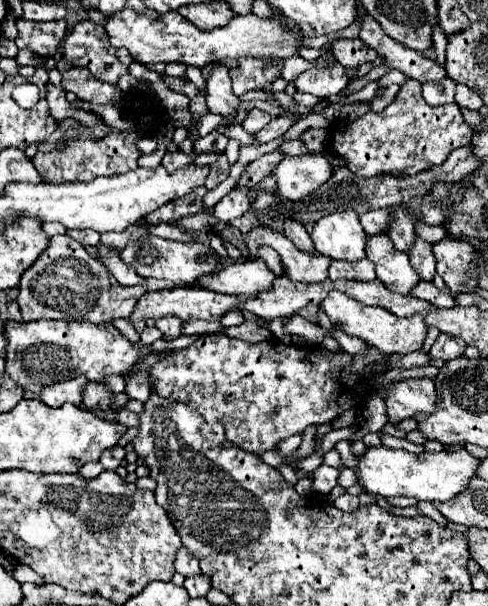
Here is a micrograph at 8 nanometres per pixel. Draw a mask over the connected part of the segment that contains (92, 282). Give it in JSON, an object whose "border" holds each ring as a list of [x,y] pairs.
{"border":[[[52,236],[46,252],[38,256],[38,260],[22,274],[20,278],[20,294],[18,306],[22,318],[32,322],[40,318],[56,318],[56,320],[88,320],[94,324],[110,322],[114,318],[128,318],[138,302],[138,298],[150,290],[178,288],[182,284],[146,278],[138,286],[124,288],[116,282],[116,278],[106,270],[106,266],[94,258],[90,258],[80,242],[70,236]]]}

